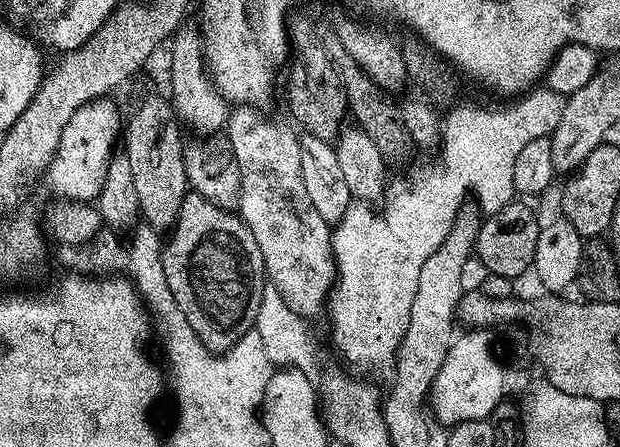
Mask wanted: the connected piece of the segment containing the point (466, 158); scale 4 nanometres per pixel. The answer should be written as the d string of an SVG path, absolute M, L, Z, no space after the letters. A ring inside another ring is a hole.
M546 85L539 86L528 90L522 97L508 102L511 104L509 104L508 107L501 108L500 111L486 111L483 107L452 106L441 119L442 140L437 147L439 163L427 163L424 167L417 168L408 179L395 179L392 183L390 180L390 182L386 184L385 190L381 195L381 200L383 199L383 212L381 212L380 215L375 215L374 209L366 202L355 201L352 202L350 206L347 206L345 213L340 217L338 223L334 224L331 233L331 252L335 255L337 285L331 288L329 296L329 311L331 307L331 335L335 338L335 347L341 354L343 354L344 361L352 363L352 365L356 367L356 369L354 368L356 372L390 372L392 368L394 368L395 354L399 348L399 342L405 333L405 329L409 329L409 309L413 305L413 293L417 293L417 277L421 277L421 265L425 265L425 261L429 261L429 257L433 257L433 253L437 253L441 241L445 241L445 237L449 237L449 229L457 217L459 208L462 207L464 203L468 202L470 195L467 194L472 191L472 193L475 194L475 196L473 196L474 202L487 213L501 209L501 205L512 202L512 200L516 198L517 192L513 183L513 163L517 158L517 153L520 153L521 149L523 149L529 141L533 141L535 138L550 137L557 129L557 124L561 121L561 113L565 113L565 105L567 104L566 95L557 93L552 87Z

